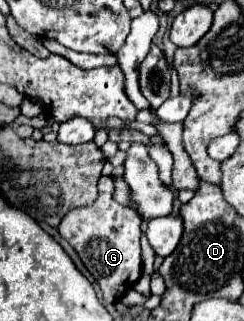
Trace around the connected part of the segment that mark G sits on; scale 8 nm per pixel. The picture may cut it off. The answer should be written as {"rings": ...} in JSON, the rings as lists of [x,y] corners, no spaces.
{"rings":[[[102,176],[98,180],[98,198],[90,206],[70,210],[58,232],[78,252],[84,266],[96,278],[106,302],[118,302],[142,276],[142,250],[140,250],[140,224],[142,218],[114,200],[114,178]]]}

